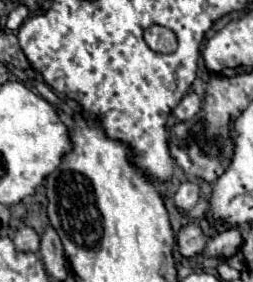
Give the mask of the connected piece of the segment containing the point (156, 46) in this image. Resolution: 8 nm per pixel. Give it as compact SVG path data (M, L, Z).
M150 26L144 32L144 40L152 50L162 52L162 54L170 54L176 50L176 36L172 30L164 26Z

